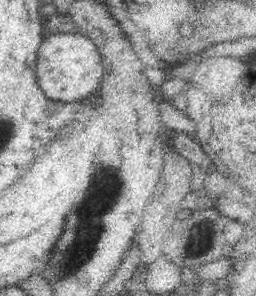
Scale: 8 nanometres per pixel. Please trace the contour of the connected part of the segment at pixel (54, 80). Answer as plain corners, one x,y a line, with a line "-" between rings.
77,31
70,34
46,34
37,49
35,66
36,81
44,91
44,97
62,103
90,97
98,90
104,75
103,58
97,46
86,34

